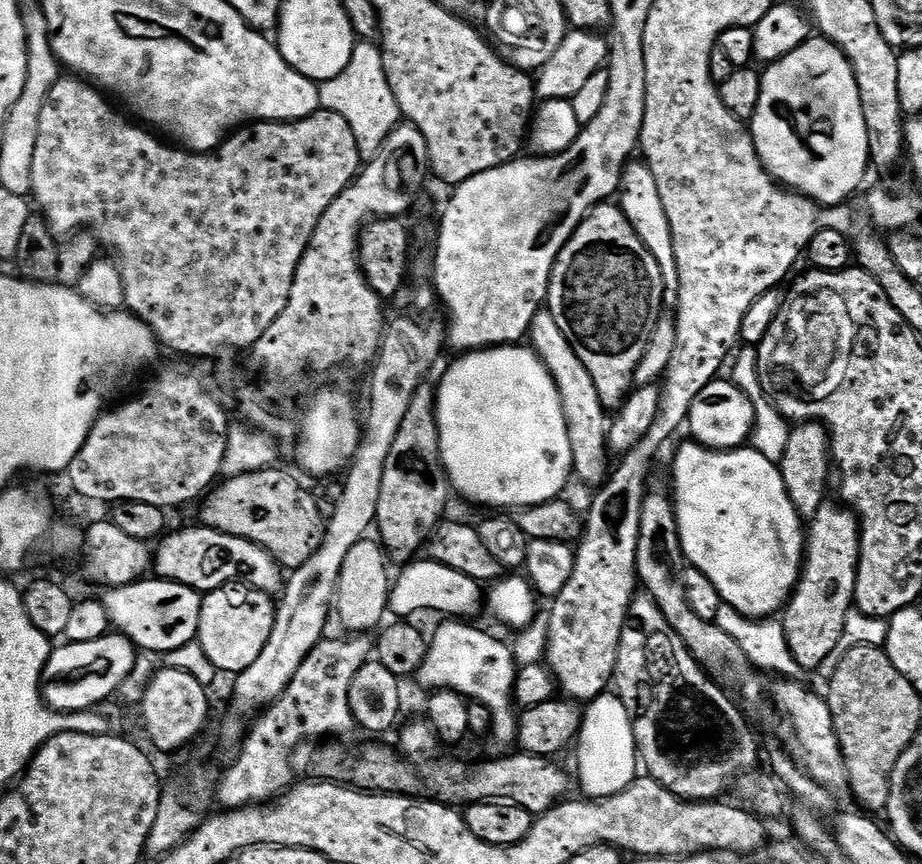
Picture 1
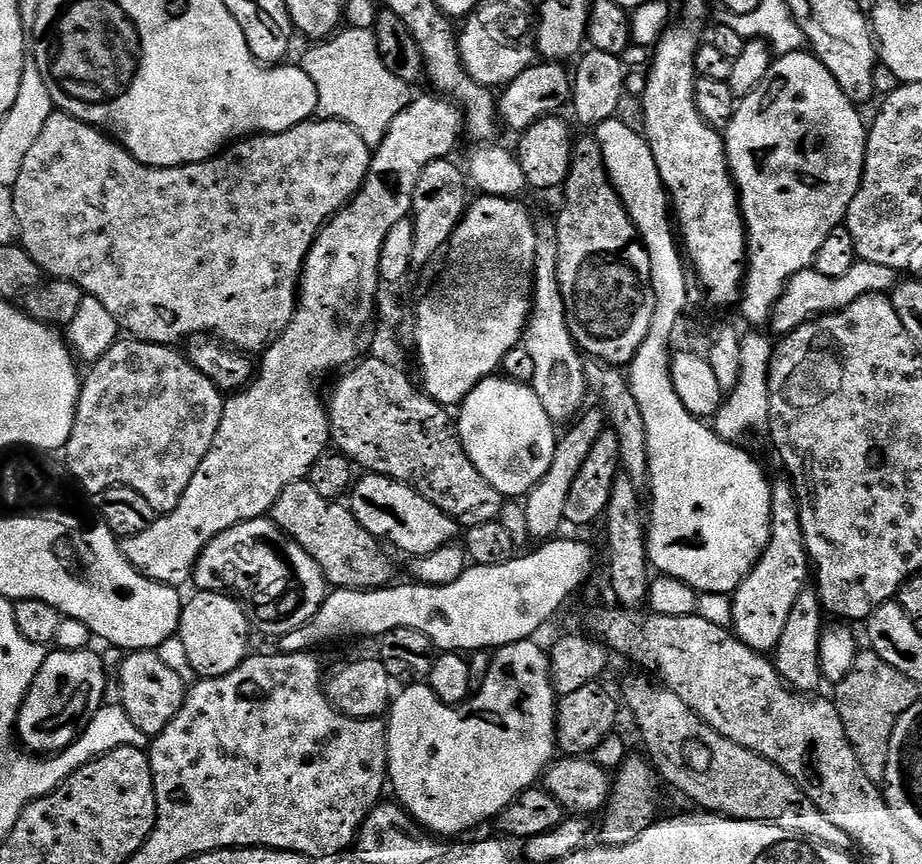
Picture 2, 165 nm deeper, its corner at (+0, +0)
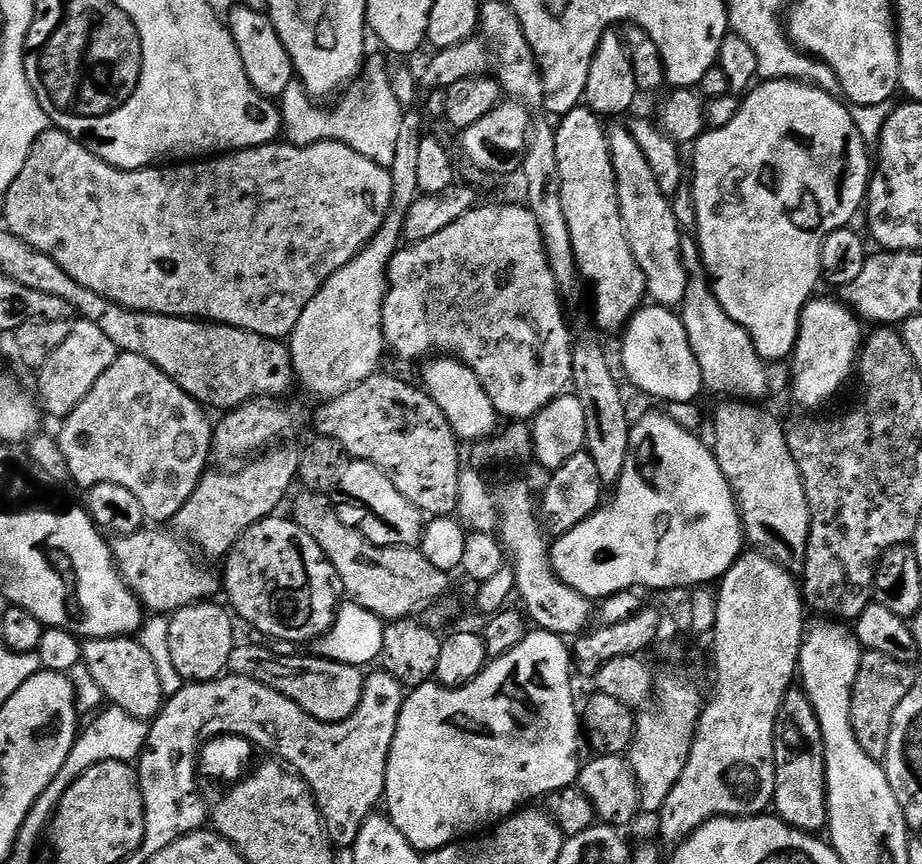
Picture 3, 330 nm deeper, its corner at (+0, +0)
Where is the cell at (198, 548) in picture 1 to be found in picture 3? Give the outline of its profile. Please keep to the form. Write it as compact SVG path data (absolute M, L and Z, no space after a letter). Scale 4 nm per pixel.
M273 514L258 521L244 531L242 538L238 538L223 564L222 588L226 596L228 592L227 603L231 611L262 635L272 640L285 640L288 644L311 645L324 636L334 622L336 610L342 603L340 579L326 554L322 554L322 546L318 546L318 542L314 542L314 538L310 538L295 520L283 520L280 514Z

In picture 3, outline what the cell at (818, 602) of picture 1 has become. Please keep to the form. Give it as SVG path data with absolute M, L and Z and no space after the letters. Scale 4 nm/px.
M803 687L788 689L774 726L775 815L799 832L820 834L829 827L826 758L824 757L822 727L818 715Z

